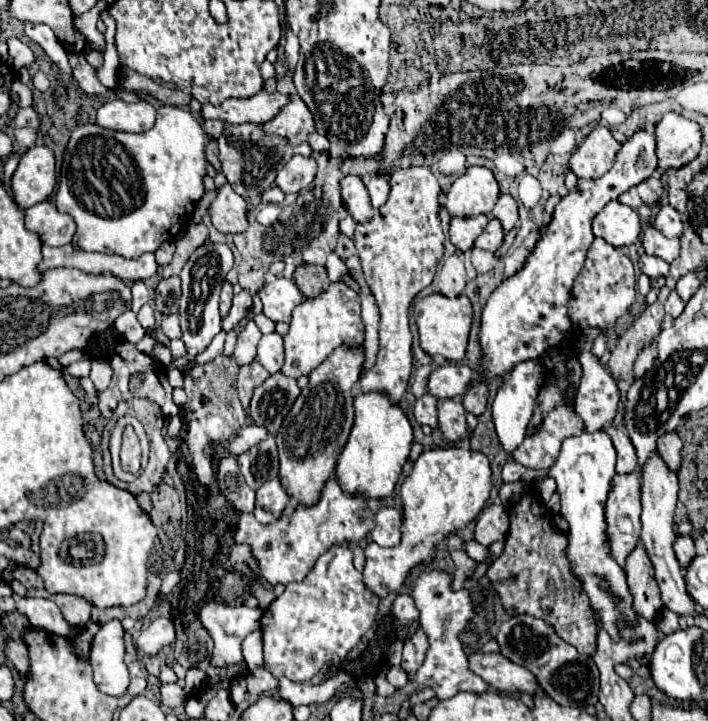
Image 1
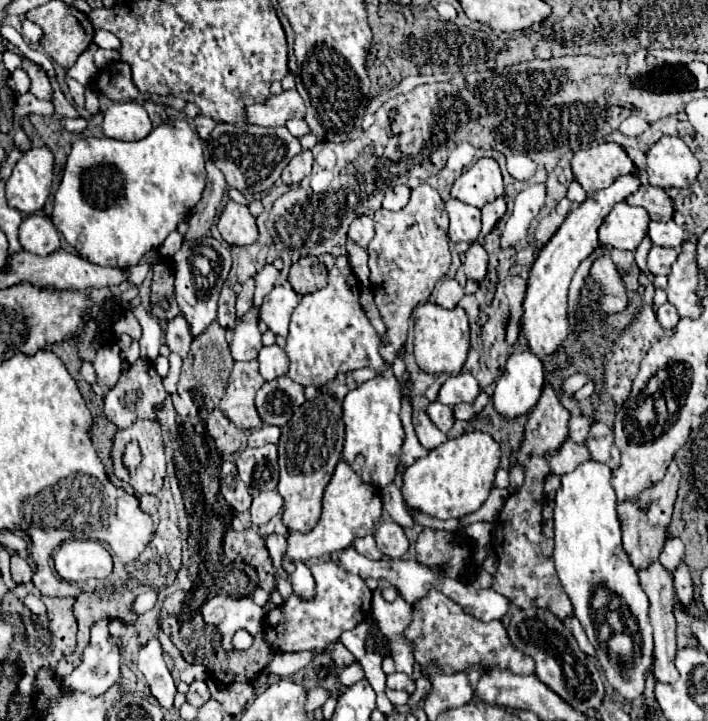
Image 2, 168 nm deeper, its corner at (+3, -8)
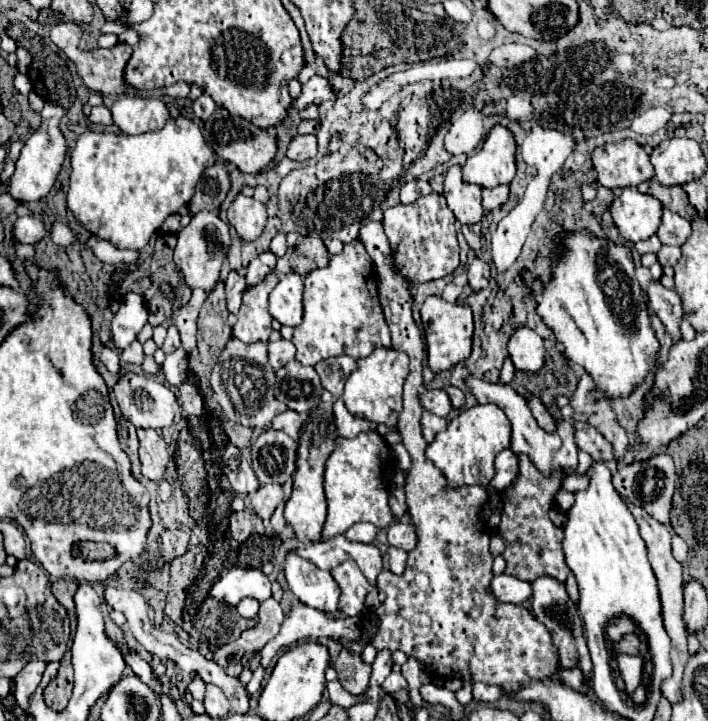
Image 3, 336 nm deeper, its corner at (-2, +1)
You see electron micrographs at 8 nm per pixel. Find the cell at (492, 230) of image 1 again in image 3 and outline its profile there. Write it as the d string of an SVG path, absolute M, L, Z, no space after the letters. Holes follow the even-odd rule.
M474 257L468 267L468 285L472 287L472 291L480 291L488 287L488 279L490 279L490 265Z

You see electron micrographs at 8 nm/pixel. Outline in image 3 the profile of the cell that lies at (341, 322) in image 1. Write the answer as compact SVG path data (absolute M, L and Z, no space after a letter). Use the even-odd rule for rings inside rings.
M358 239L352 243L346 243L338 255L332 255L328 261L328 267L312 269L304 277L304 321L302 321L302 325L298 325L294 329L294 337L292 337L292 343L298 349L296 359L302 365L316 365L322 359L338 357L338 355L350 355L350 357L358 359L360 355L370 355L372 347L376 347L380 343L392 343L376 289L378 287L376 287L372 259Z

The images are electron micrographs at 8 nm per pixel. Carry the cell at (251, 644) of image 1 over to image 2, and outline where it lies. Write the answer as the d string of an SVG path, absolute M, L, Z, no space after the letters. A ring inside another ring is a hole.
M239 630L235 636L233 636L233 644L235 644L235 650L249 650L251 648L251 644L253 644L253 638L251 638L251 634L249 632L243 632L243 630Z

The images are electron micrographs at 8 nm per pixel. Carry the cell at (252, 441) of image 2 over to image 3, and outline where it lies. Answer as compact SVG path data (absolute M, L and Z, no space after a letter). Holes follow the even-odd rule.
M286 411L272 421L272 429L280 429L280 431L288 433L290 437L298 437L298 431L302 429L302 425L304 425L304 421L302 421L300 413L296 413L296 411Z

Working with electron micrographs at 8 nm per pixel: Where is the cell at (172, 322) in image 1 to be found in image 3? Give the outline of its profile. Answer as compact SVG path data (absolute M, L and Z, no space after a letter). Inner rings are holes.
M194 289L192 299L178 311L174 325L180 331L182 337L182 347L190 353L196 347L196 319L198 319L198 311L206 299L206 291L204 289Z

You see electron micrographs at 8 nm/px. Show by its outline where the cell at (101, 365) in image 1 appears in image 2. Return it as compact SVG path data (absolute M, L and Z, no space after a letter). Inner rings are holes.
M105 346L97 352L93 360L93 368L97 374L97 384L107 392L115 386L121 374L121 358L119 358L119 346Z

